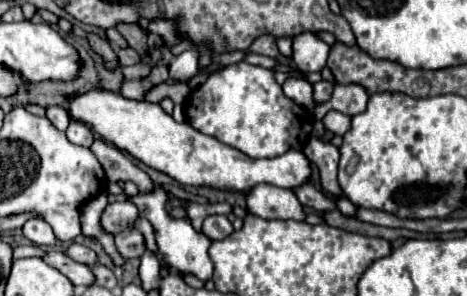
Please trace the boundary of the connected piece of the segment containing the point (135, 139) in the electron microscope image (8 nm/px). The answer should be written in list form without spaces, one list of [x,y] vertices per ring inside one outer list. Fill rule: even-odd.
[[[90,89],[88,93],[74,93],[66,99],[66,111],[74,121],[86,123],[104,141],[128,151],[144,165],[162,171],[182,185],[214,187],[224,191],[248,193],[260,183],[276,185],[282,189],[296,189],[310,181],[310,161],[302,151],[288,151],[282,157],[250,159],[238,149],[208,137],[188,123],[176,123],[160,105],[148,101],[126,99],[108,89]]]

